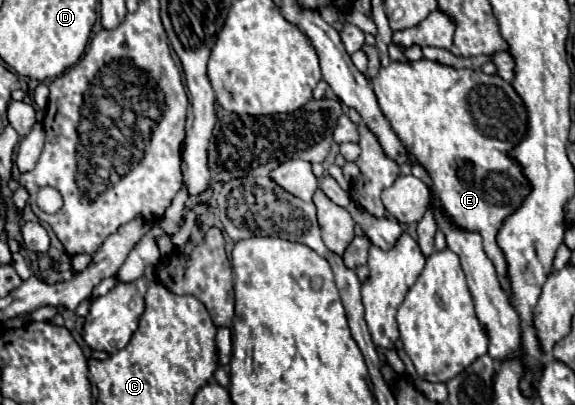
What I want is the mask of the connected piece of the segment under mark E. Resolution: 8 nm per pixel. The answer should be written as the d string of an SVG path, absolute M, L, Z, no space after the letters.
M428 59L416 63L390 63L388 67L382 67L372 81L372 89L382 115L398 135L404 149L416 157L416 161L434 181L442 215L454 227L482 235L486 255L494 263L500 281L508 285L508 263L496 243L496 235L506 217L510 217L530 193L530 183L524 177L522 167L510 157L510 151L524 139L528 131L528 115L520 95L498 75L486 75L474 69L454 69Z

